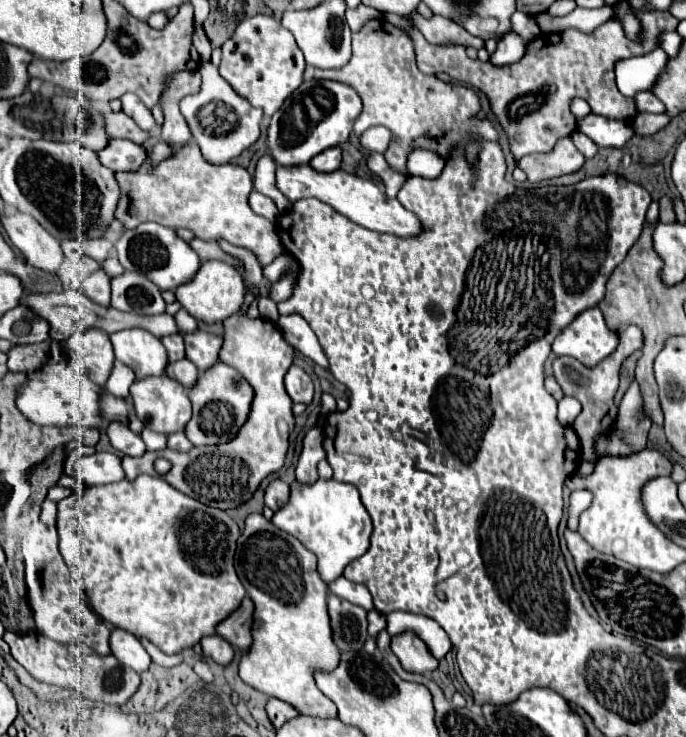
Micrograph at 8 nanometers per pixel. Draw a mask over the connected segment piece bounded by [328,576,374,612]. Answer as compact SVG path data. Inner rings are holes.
M340 576L338 580L334 580L328 588L330 588L330 592L336 594L338 598L352 602L352 604L364 608L366 612L370 612L370 610L374 608L374 606L372 606L372 596L370 596L368 588L362 586L362 584L354 584L354 582L346 580L344 576Z

